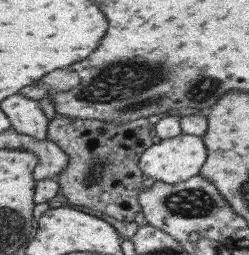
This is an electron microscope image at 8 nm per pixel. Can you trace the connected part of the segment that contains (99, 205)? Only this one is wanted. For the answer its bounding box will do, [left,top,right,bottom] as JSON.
[48,112,153,222]

